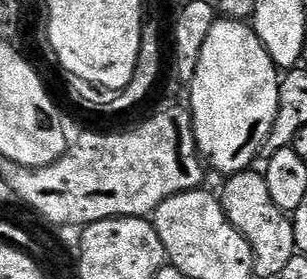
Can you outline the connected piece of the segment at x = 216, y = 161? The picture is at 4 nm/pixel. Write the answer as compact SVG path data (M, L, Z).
M218 18L211 33L207 33L207 41L203 41L203 53L199 53L199 65L187 91L187 107L193 116L197 152L201 154L202 160L212 170L214 167L221 177L250 170L256 164L253 162L259 157L262 158L265 142L277 120L281 108L281 79L278 67L271 61L267 49L261 44L249 23L236 23L230 19Z

